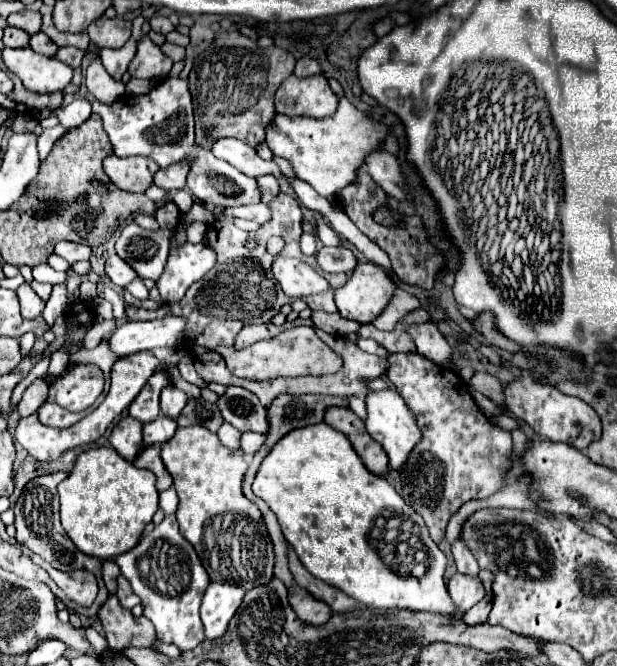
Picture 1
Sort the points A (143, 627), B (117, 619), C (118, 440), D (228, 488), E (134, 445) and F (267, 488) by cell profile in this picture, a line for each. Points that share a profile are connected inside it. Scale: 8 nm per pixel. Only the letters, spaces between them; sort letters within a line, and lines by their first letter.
A B
C E
D
F

